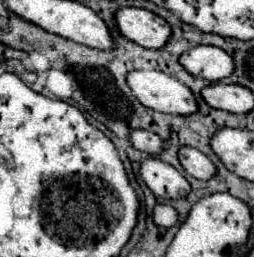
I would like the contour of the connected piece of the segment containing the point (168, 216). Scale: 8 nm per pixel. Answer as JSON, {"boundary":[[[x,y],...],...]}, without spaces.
{"boundary":[[[157,204],[155,210],[153,210],[153,222],[155,222],[157,226],[165,226],[165,228],[173,226],[173,224],[177,222],[177,212],[175,212],[175,208],[169,206],[169,204]]]}

